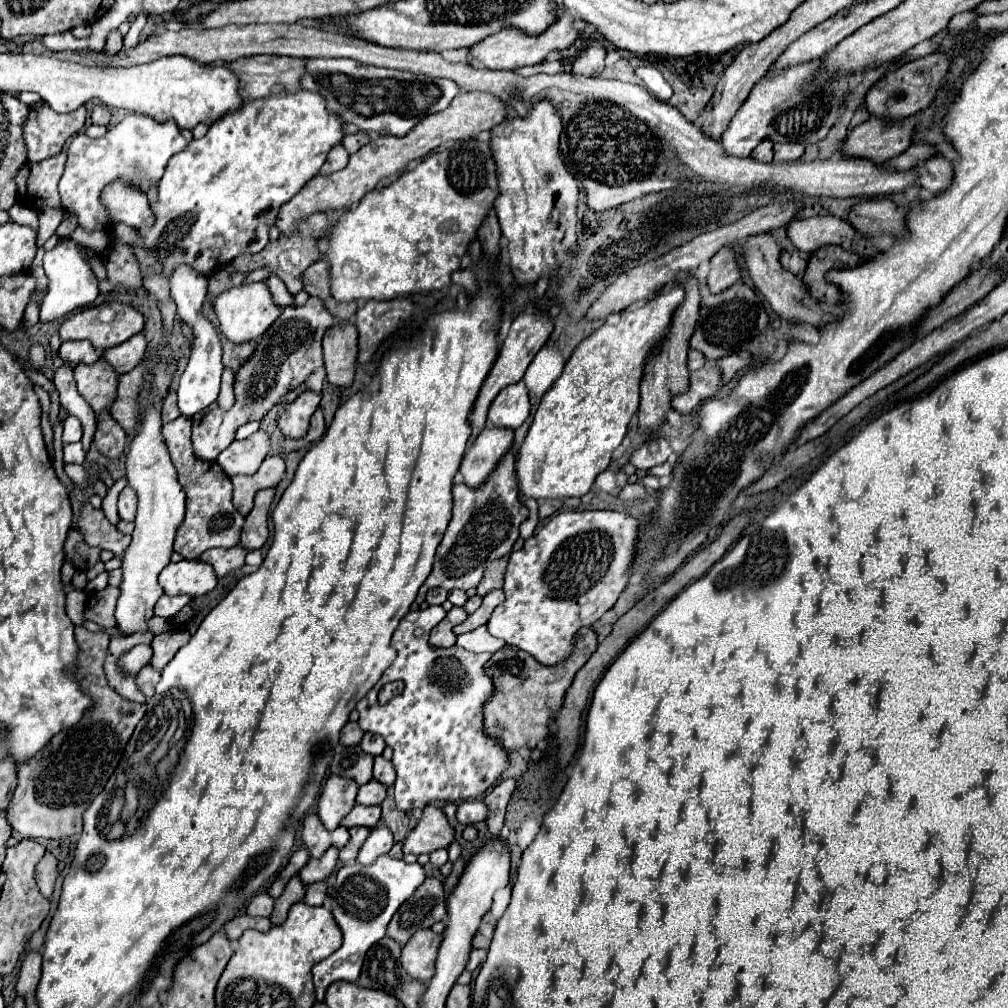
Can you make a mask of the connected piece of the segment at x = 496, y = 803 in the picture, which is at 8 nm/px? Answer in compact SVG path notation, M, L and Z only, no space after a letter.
M505 780L499 786L495 786L485 798L483 802L489 808L489 814L485 818L489 834L493 838L503 838L505 830L503 830L503 820L505 820L505 806L511 798L511 792L515 790L515 780Z

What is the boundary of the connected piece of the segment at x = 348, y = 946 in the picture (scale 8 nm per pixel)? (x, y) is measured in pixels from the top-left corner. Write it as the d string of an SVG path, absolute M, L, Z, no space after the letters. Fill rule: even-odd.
M389 854L379 856L369 866L353 862L353 864L341 866L337 870L337 874L333 876L331 888L329 888L329 896L333 898L331 908L337 910L337 912L333 912L333 916L343 932L343 944L335 954L327 956L319 964L315 964L311 970L317 1002L323 1002L323 994L331 982L337 982L337 980L355 982L359 978L367 950L377 940L381 940L385 936L385 930L387 930L391 916L399 910L399 906L407 898L413 896L415 888L423 880L425 880L425 870L421 864L417 864L417 862L407 864L403 860L391 858ZM385 896L387 896L387 900L385 900Z

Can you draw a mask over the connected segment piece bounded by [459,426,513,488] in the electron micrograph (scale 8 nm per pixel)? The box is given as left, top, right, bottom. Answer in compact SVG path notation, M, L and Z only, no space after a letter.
M485 426L477 438L473 440L471 448L465 452L461 460L461 474L467 482L467 486L475 488L487 480L487 476L493 472L495 464L501 460L501 456L509 450L513 444L513 430L511 428L495 428Z

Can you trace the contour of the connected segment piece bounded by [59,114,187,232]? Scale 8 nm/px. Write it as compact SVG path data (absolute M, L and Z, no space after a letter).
M139 114L125 116L121 122L111 126L103 138L97 140L91 140L85 134L77 134L69 146L65 172L59 182L61 206L69 214L75 214L77 224L87 232L107 230L107 222L113 220L101 202L103 188L121 178L125 184L147 194L151 184L161 180L169 158L181 152L185 146L187 140L181 136L173 120L157 122Z

